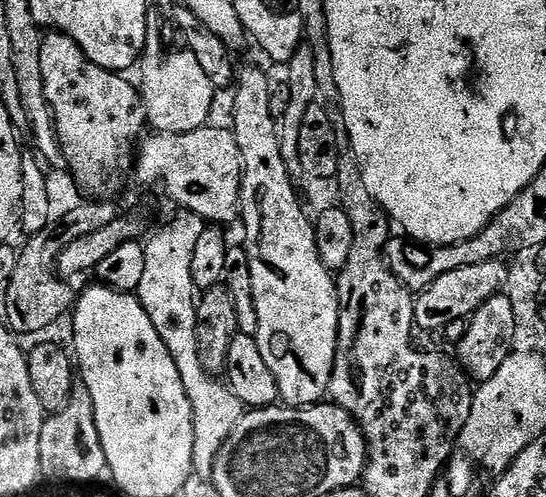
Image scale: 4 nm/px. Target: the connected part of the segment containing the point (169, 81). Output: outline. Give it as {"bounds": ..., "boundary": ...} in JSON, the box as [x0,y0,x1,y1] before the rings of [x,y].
{"bounds":[141,24,217,134],"boundary":[[[155,24],[147,27],[147,48],[143,52],[141,67],[143,66],[143,86],[141,82],[141,97],[146,121],[152,131],[161,134],[184,134],[193,132],[197,128],[208,125],[211,114],[211,105],[217,95],[216,86],[205,76],[197,57],[188,48],[175,50],[172,54],[163,54],[163,46],[159,43],[159,30]]]}

